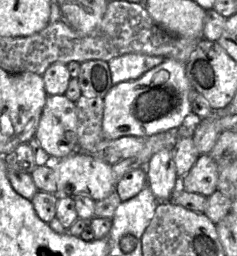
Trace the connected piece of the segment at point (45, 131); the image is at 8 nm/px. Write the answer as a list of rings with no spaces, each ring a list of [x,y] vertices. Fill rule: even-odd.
[[[65,94],[47,95],[35,137],[52,159],[64,158],[78,148],[77,110]]]

